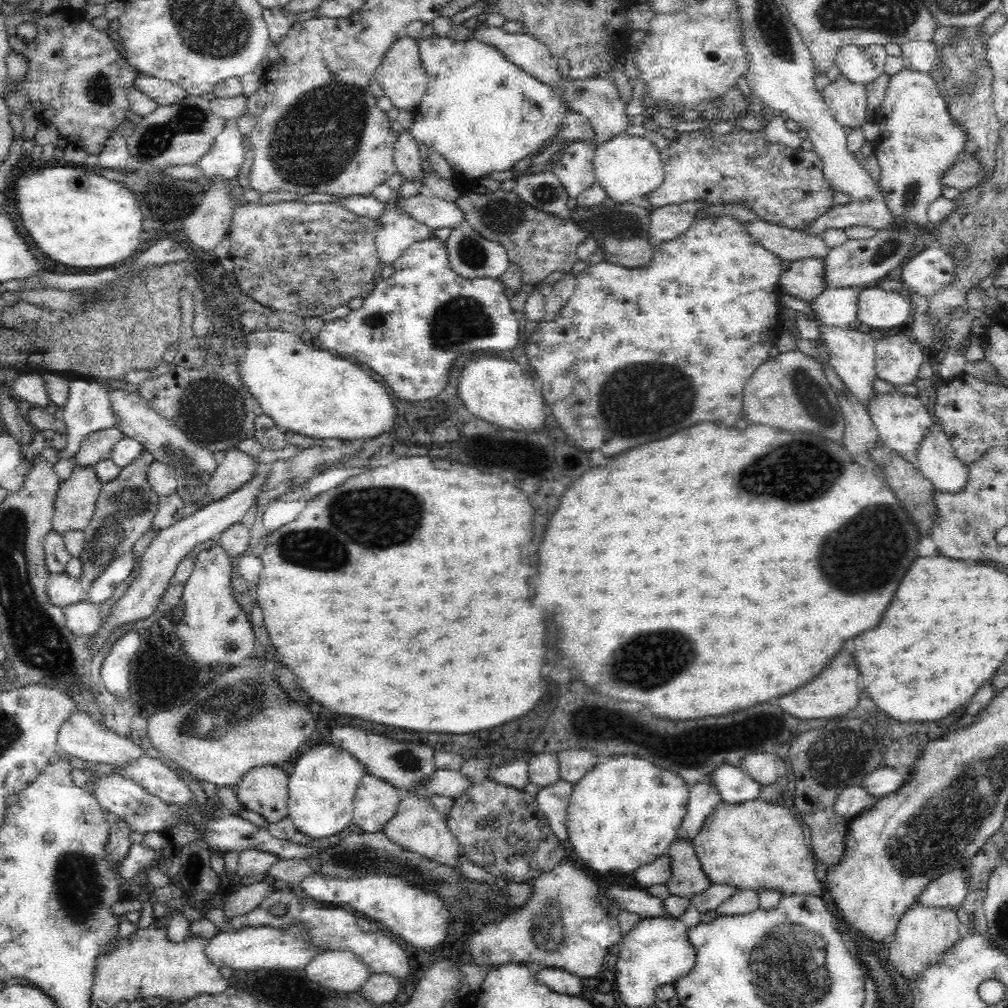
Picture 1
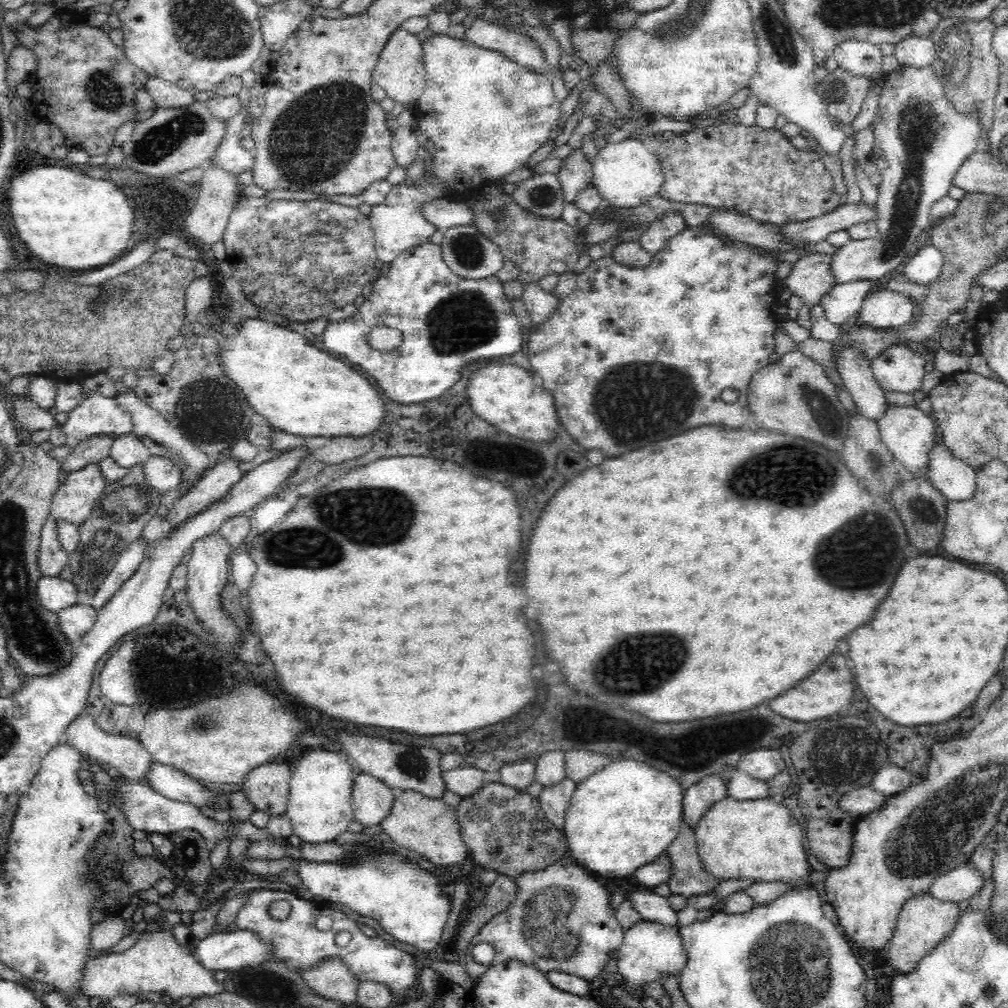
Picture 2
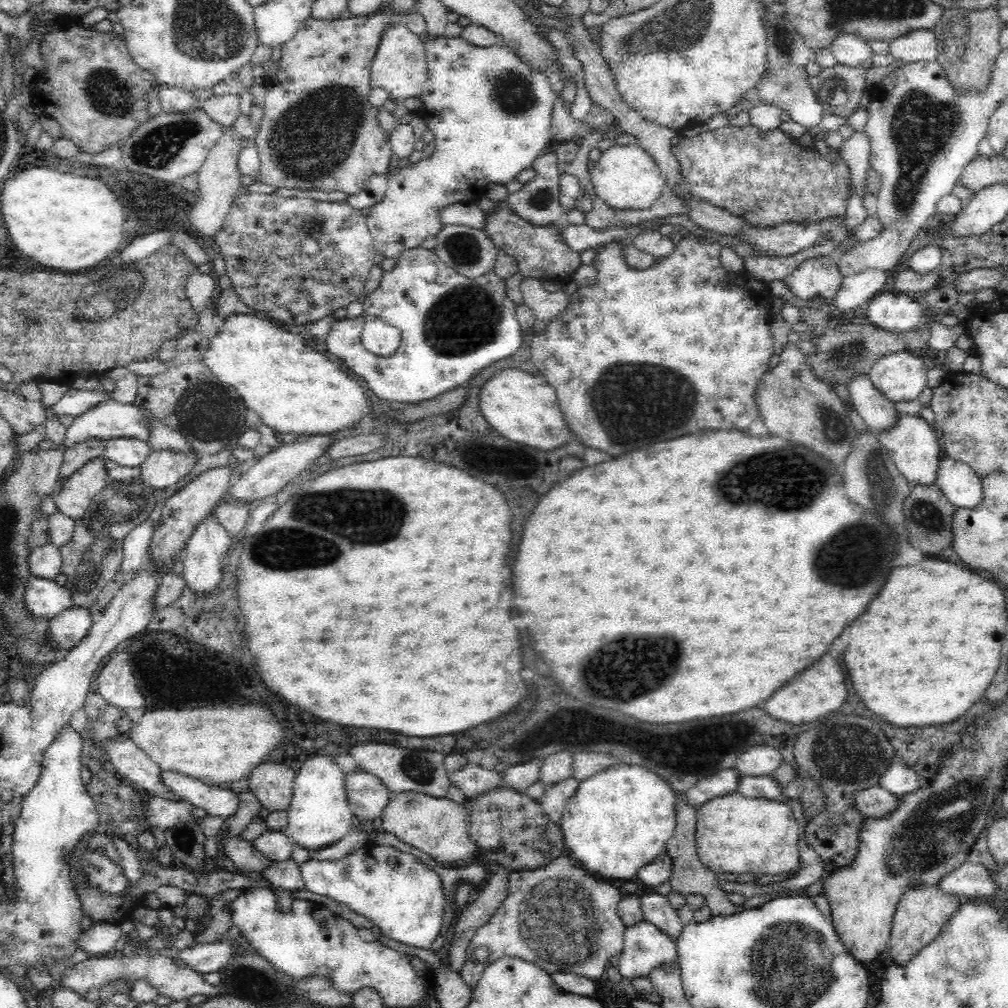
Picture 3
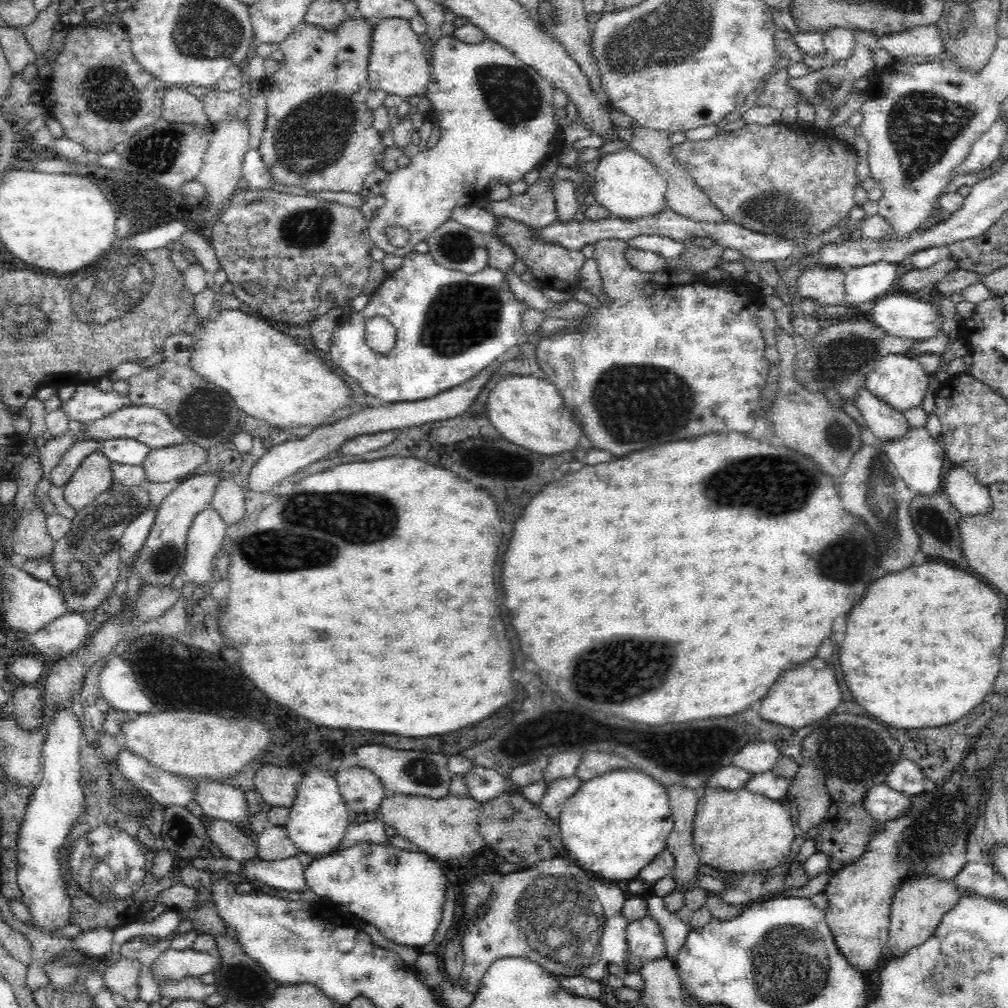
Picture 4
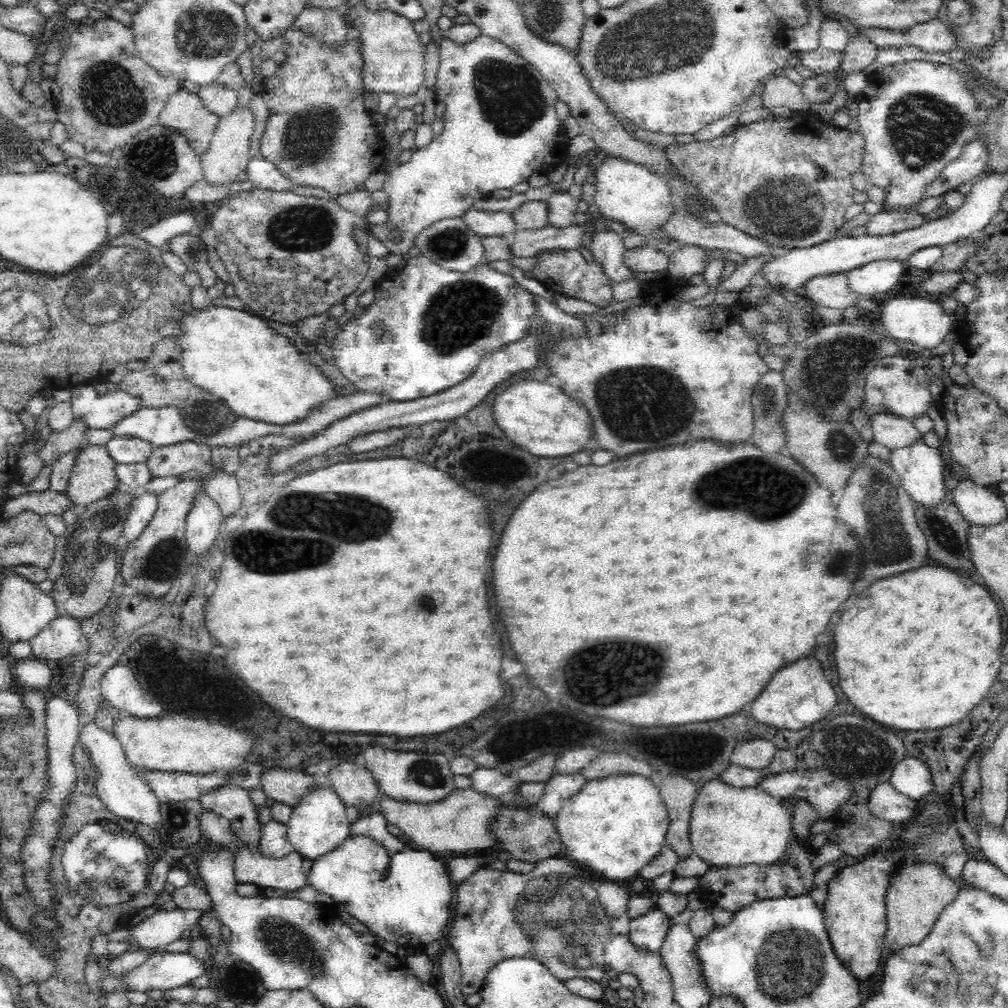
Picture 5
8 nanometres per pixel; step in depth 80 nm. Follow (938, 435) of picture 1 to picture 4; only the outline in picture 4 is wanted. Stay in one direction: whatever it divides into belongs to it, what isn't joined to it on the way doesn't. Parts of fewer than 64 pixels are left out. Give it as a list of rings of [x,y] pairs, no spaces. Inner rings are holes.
[[[951,464],[944,479],[942,488],[952,506],[955,506],[962,516],[974,517],[990,510],[992,499],[986,485],[976,480],[967,468]]]

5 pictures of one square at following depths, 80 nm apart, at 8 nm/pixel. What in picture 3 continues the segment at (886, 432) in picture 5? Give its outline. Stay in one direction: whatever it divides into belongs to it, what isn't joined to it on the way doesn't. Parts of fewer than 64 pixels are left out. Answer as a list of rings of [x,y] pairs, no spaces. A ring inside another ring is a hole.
[[[854,374],[847,383],[852,407],[874,433],[892,429],[898,420],[894,403],[874,385],[868,374]]]

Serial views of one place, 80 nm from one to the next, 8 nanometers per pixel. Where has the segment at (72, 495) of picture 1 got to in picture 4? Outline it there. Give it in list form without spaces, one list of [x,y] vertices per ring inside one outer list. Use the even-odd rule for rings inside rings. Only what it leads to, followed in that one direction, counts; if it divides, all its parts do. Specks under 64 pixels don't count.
[[[100,451],[90,452],[66,482],[63,497],[74,509],[80,512],[95,498],[110,488],[112,473],[108,457]]]

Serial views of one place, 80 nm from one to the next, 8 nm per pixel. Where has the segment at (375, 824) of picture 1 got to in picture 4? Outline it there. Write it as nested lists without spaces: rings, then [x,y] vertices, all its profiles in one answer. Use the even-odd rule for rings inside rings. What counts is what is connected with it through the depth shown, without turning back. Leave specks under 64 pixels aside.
[[[356,766],[335,771],[335,774],[340,795],[350,814],[361,818],[377,813],[387,793],[370,770]]]

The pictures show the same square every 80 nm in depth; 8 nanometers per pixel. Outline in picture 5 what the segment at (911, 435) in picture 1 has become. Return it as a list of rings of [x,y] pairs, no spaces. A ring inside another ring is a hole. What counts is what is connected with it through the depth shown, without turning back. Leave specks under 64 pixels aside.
[[[920,436],[918,441],[904,449],[890,450],[889,459],[891,467],[901,478],[903,487],[908,491],[909,497],[915,504],[930,508],[930,506],[936,506],[940,500],[944,500],[944,496],[946,496],[944,479],[942,479],[944,460],[939,447],[930,447]]]

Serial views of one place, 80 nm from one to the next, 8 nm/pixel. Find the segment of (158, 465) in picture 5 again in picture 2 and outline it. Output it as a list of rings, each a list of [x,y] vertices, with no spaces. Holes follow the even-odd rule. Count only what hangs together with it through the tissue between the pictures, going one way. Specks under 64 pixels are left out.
[[[151,456],[144,465],[146,484],[160,495],[170,492],[182,482],[183,474],[168,457]]]

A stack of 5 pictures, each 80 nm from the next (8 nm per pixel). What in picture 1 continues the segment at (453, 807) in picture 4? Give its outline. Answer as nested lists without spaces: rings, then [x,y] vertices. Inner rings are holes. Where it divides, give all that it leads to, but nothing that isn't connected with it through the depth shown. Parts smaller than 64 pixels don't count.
[[[409,793],[401,799],[396,815],[384,825],[383,831],[392,843],[402,846],[405,850],[456,868],[460,846],[456,838],[448,831],[446,822],[447,816],[438,814],[428,799]]]

